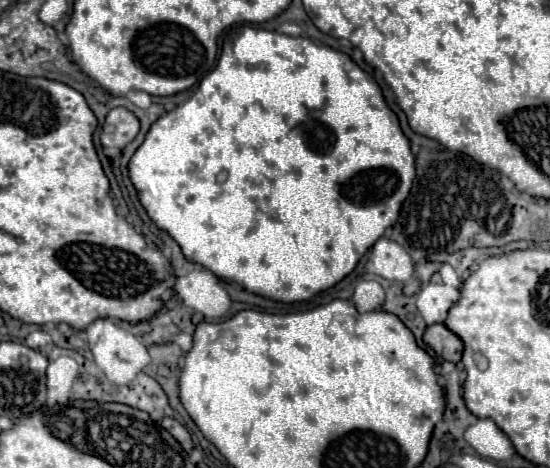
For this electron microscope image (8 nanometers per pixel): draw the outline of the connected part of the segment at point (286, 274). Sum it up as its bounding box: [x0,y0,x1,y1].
[128,26,414,304]

